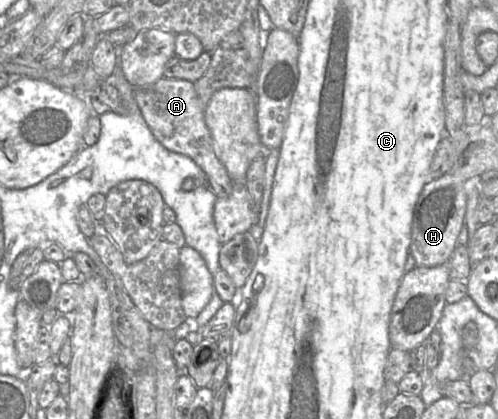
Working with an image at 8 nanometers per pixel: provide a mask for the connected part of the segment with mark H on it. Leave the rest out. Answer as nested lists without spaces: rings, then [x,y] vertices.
[[[454,174],[429,181],[422,190],[412,222],[410,253],[417,267],[436,267],[448,264],[465,220],[467,195],[465,181]]]

